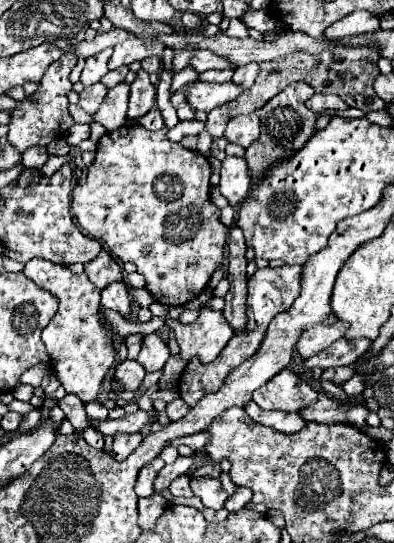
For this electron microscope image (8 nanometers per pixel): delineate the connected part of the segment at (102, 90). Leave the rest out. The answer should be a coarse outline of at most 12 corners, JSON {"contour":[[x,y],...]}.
{"contour":[[102,82],[86,86],[80,106],[90,116],[100,108],[108,88]]}

